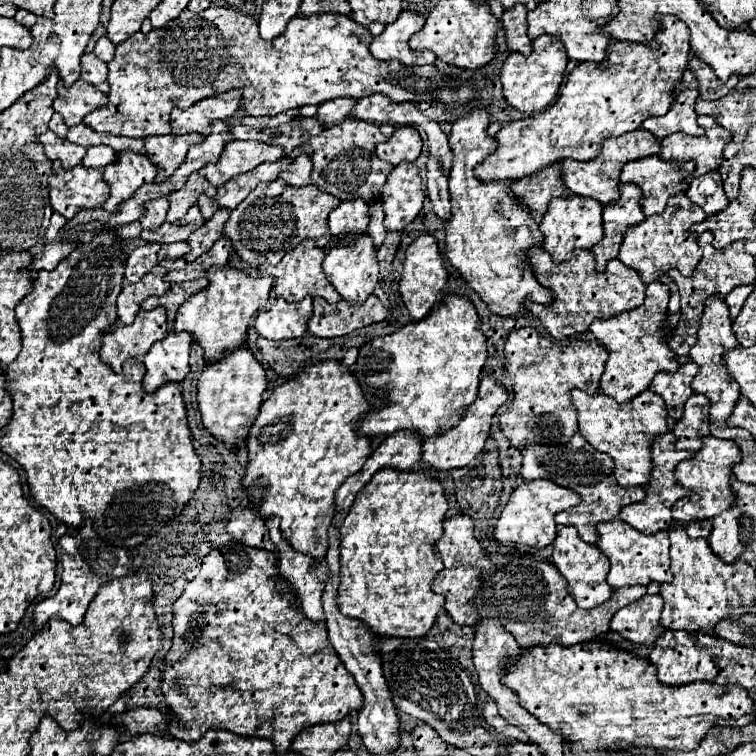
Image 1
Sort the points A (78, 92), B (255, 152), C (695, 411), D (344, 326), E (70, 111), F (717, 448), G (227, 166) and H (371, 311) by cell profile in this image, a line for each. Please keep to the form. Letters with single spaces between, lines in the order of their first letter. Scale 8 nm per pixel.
A E
B G
C
D H
F

